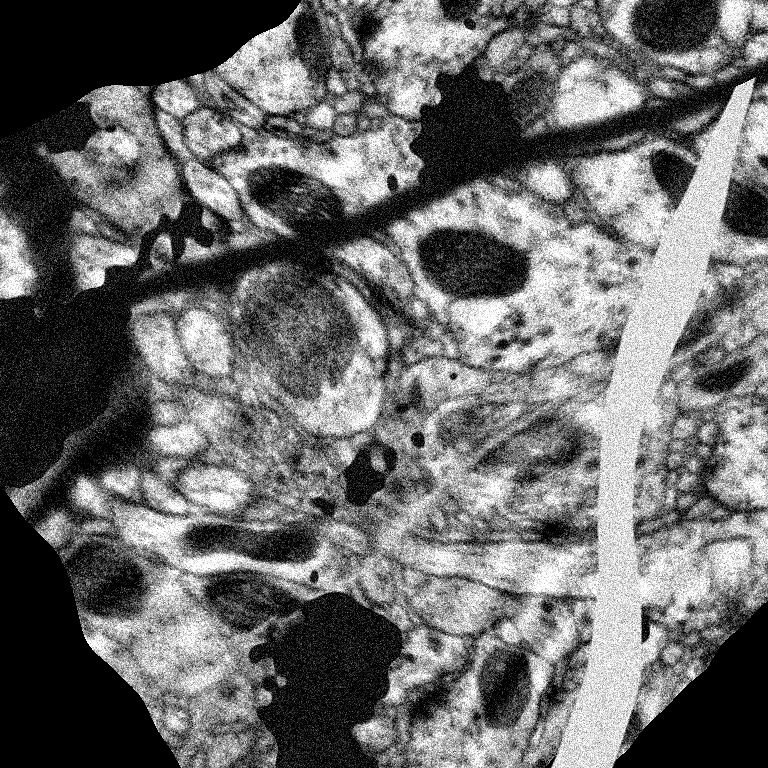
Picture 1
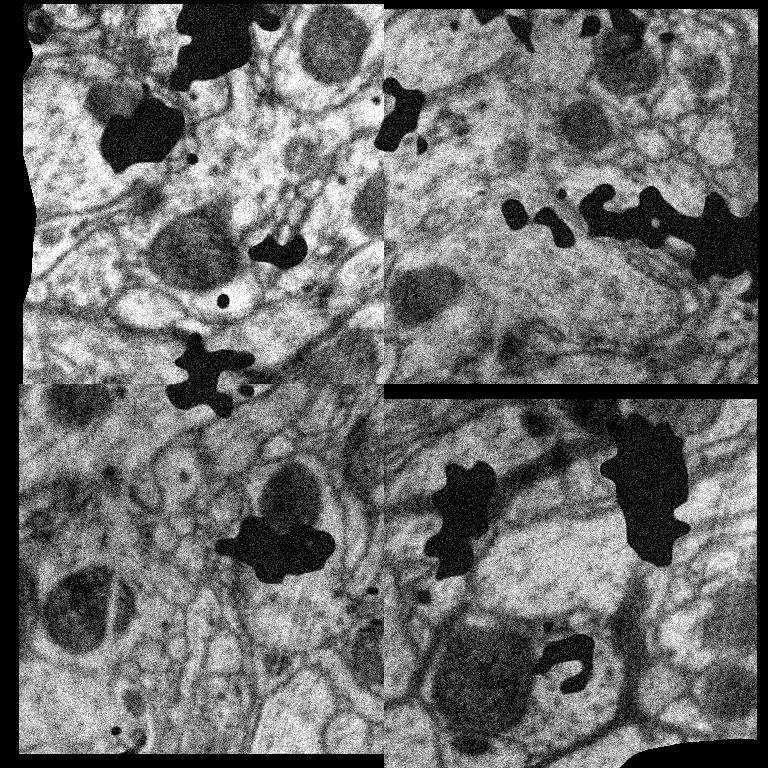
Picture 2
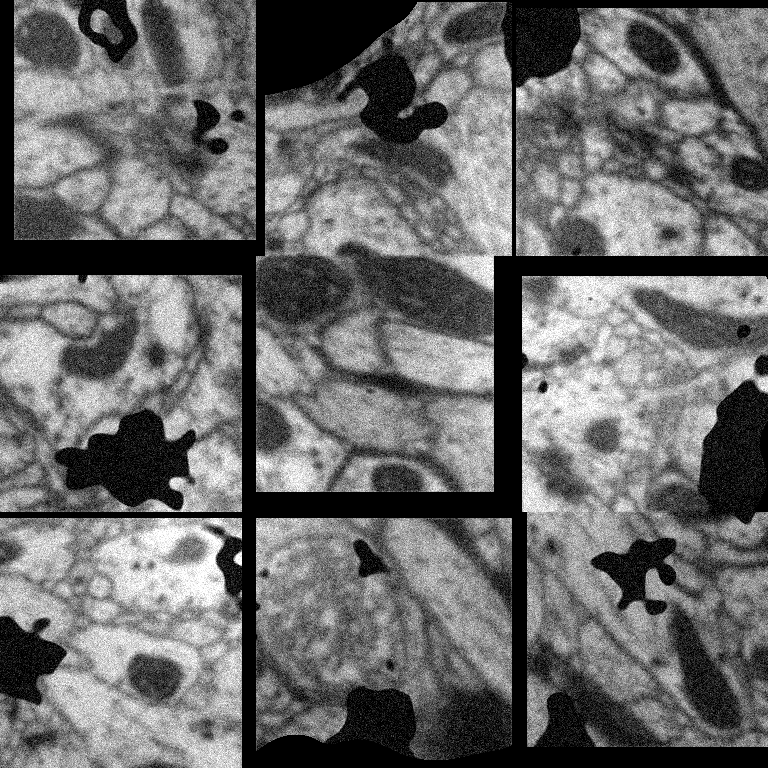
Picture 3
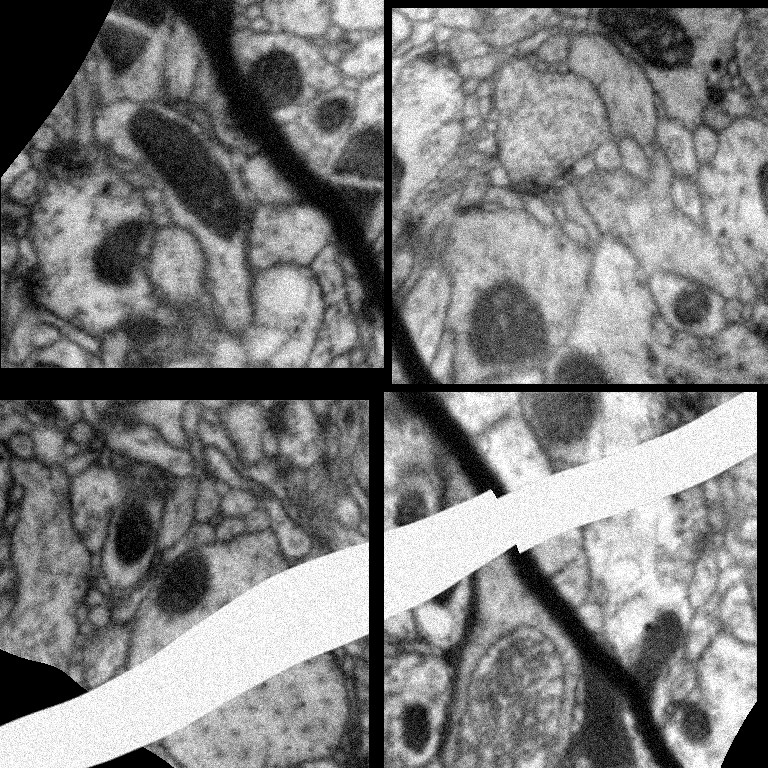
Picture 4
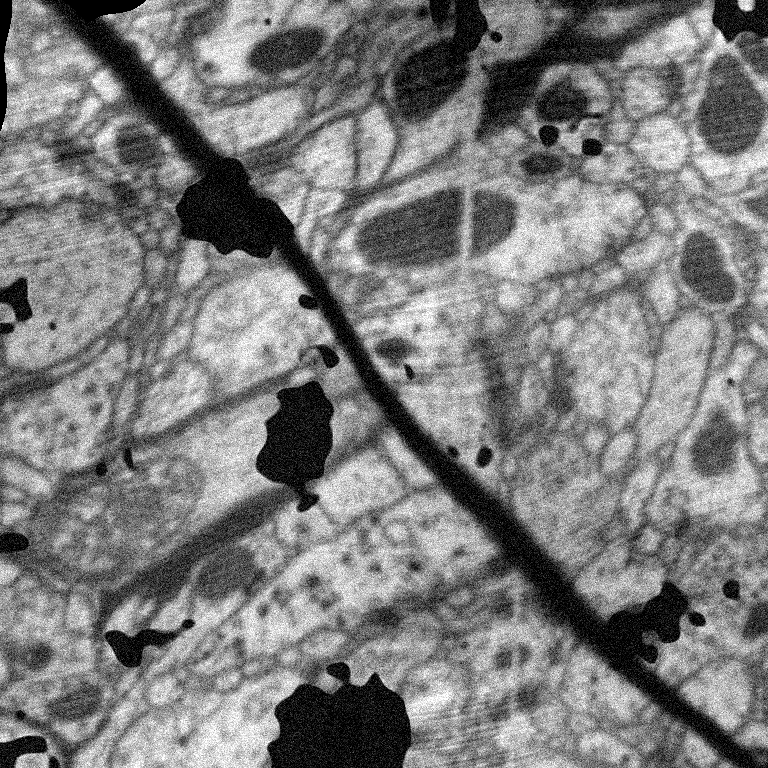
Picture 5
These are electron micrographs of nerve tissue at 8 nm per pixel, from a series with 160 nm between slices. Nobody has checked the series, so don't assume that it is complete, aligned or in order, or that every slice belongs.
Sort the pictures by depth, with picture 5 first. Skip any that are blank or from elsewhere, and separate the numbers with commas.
5, 4, 3, 2, 1

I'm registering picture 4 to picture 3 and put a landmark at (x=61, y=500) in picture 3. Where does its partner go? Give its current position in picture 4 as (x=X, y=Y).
(x=8, y=406)

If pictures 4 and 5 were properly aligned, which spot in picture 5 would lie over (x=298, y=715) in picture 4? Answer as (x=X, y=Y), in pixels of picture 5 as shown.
(x=56, y=311)

